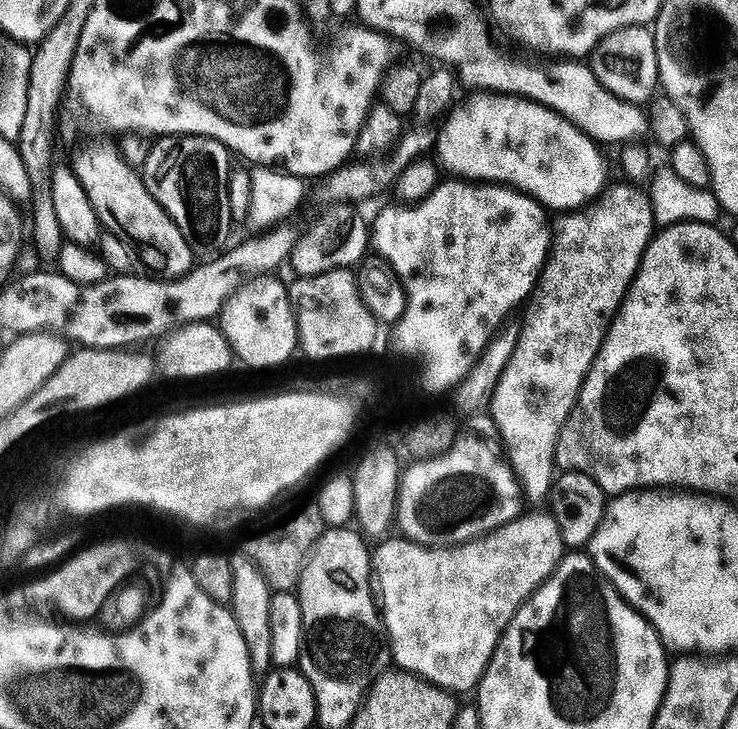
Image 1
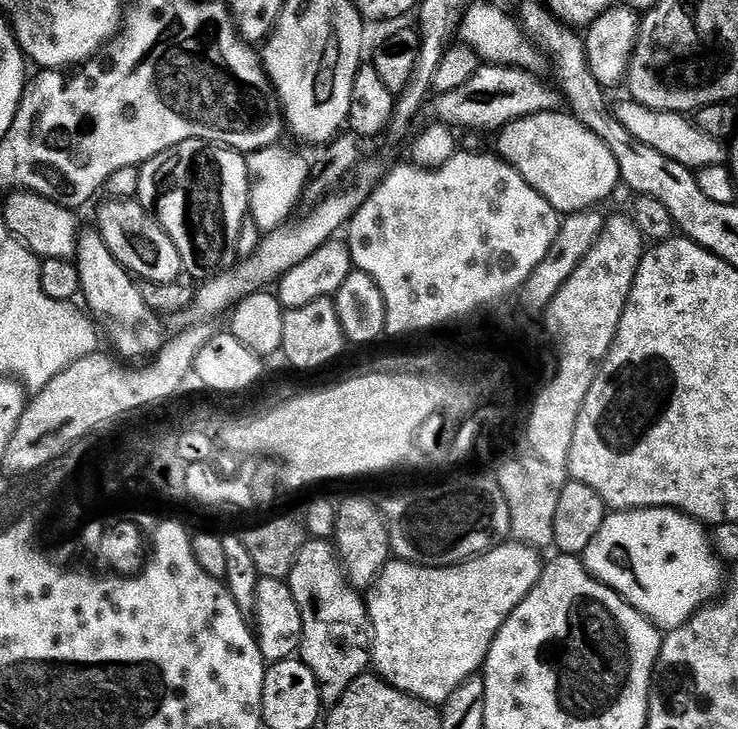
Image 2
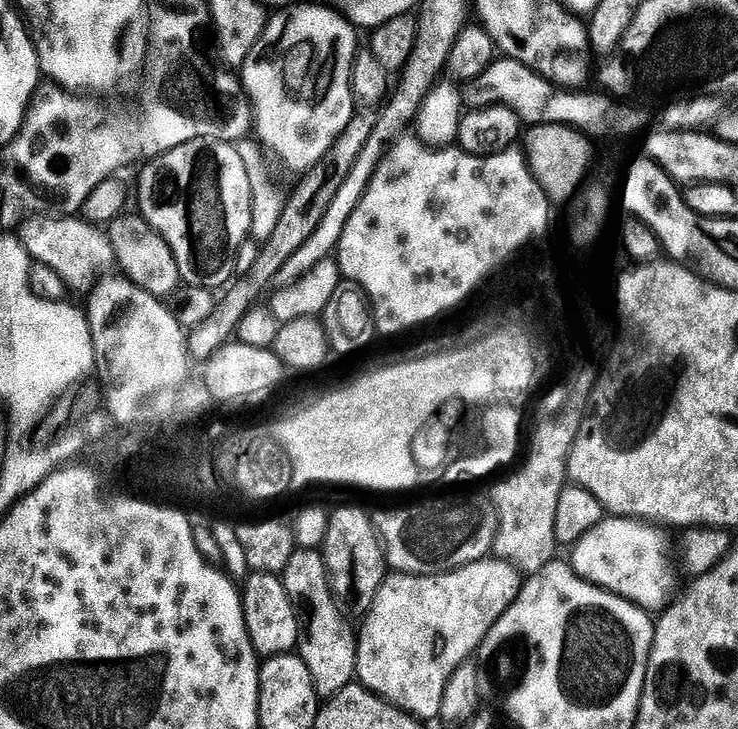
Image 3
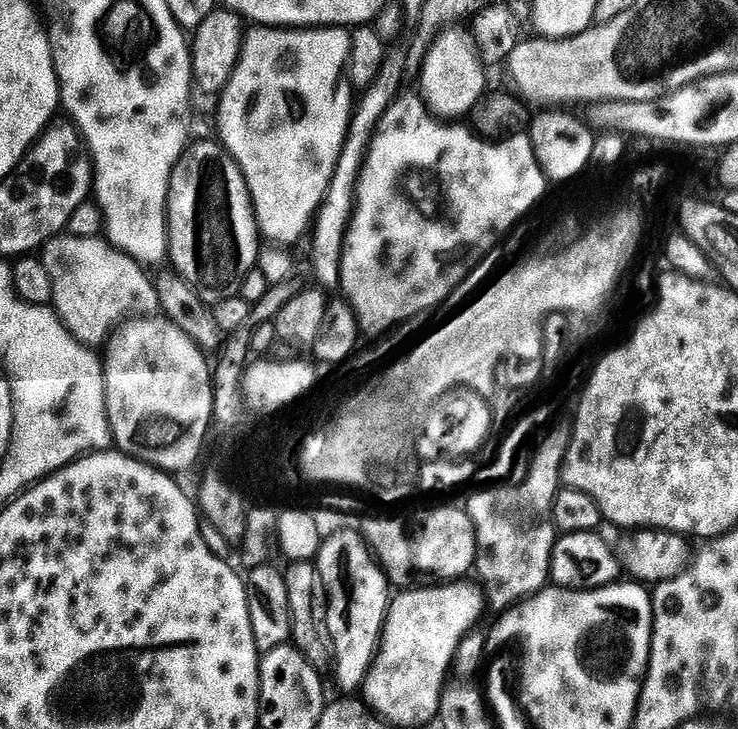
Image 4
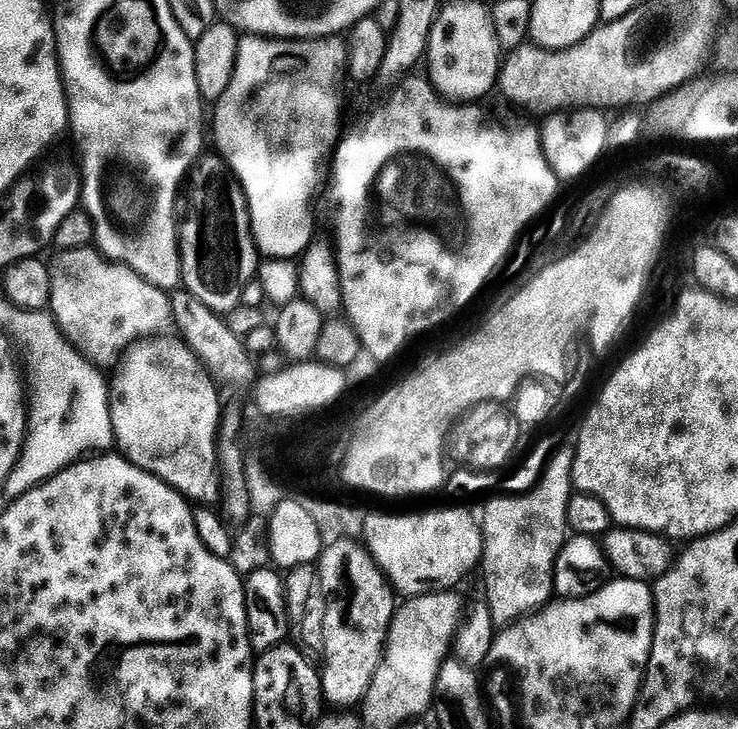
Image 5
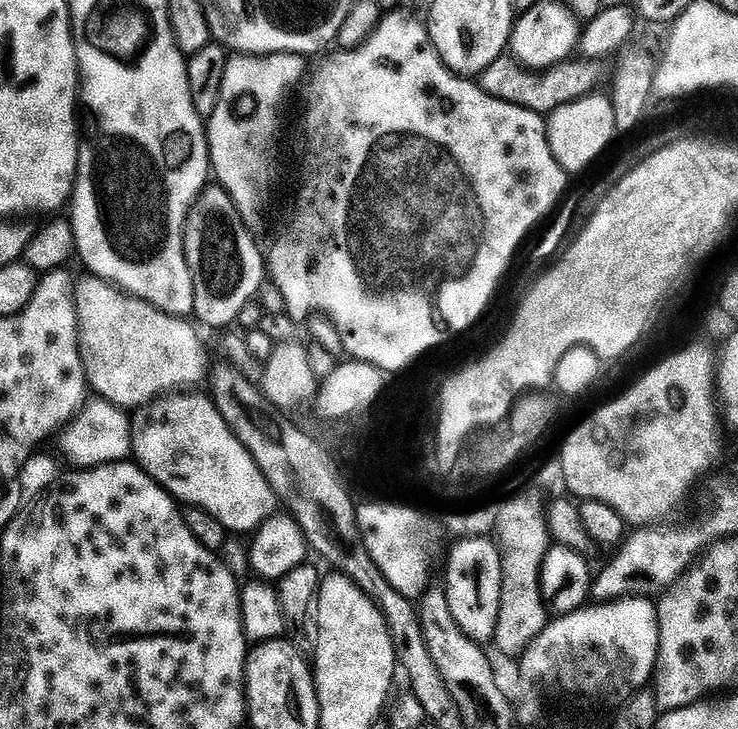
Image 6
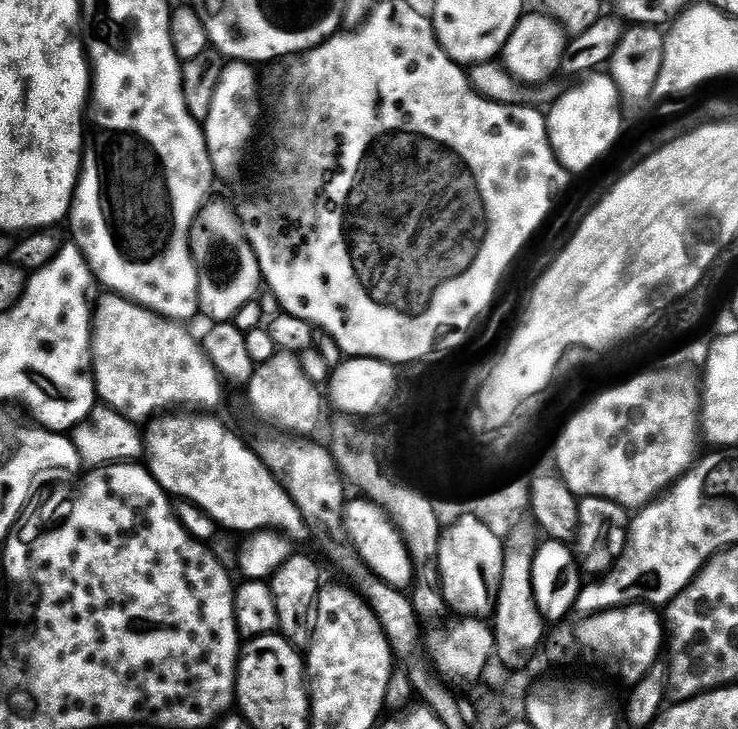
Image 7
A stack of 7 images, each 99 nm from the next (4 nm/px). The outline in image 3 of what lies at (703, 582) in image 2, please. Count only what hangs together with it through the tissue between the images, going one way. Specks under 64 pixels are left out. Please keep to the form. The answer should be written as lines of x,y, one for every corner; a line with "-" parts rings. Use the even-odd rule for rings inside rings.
605,518
590,534
571,545
570,563
576,573
607,592
632,601
656,614
668,607
672,596
672,572
664,553
664,536
659,527
631,518

